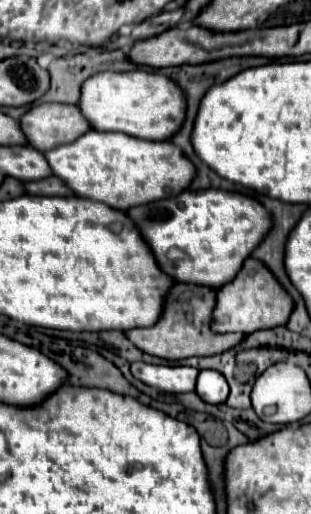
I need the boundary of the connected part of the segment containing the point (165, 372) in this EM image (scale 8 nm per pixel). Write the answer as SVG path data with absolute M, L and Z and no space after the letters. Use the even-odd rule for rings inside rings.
M133 362L131 374L147 386L159 388L163 392L181 394L195 390L199 370L189 366L155 366L145 362Z

